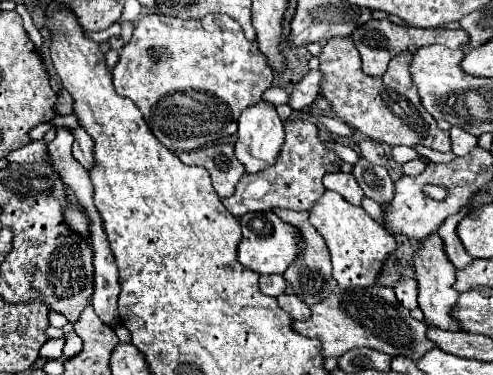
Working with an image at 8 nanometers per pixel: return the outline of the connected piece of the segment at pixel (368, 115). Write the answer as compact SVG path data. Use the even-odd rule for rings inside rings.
M348 37L328 39L320 53L320 71L324 71L322 95L332 103L334 115L350 127L358 129L368 139L386 143L390 147L430 147L434 151L450 151L450 135L436 125L436 119L422 107L418 89L410 81L410 59L412 53L404 51L396 55L386 73L370 77L362 71L360 55Z

